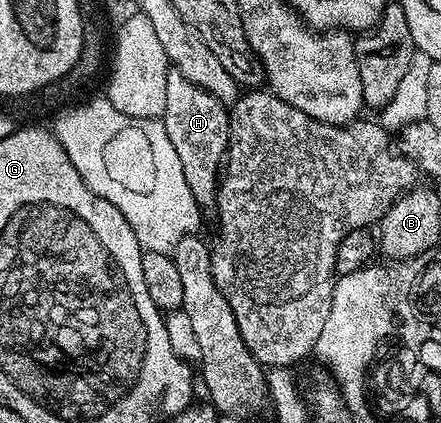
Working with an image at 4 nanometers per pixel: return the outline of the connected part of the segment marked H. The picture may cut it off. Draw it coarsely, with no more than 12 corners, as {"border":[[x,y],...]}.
{"border":[[167,74],[163,123],[195,202],[209,210],[229,108]]}

